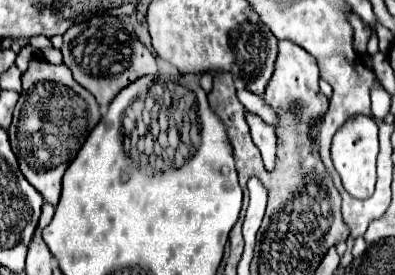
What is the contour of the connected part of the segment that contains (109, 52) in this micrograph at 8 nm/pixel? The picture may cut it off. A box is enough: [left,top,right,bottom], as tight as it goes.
[60,17,158,111]

